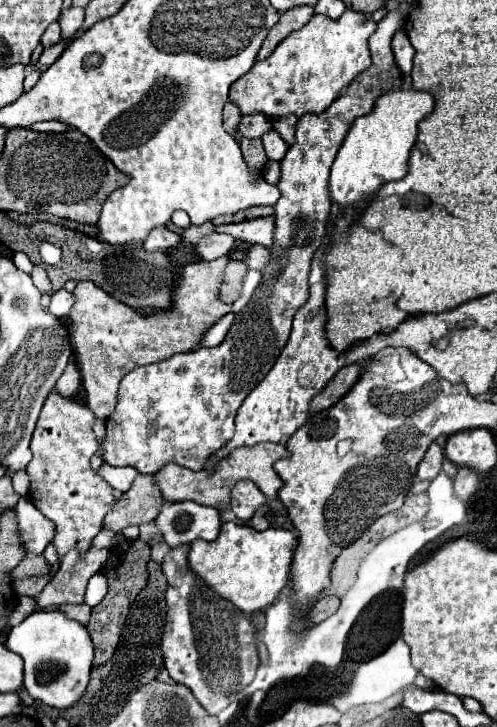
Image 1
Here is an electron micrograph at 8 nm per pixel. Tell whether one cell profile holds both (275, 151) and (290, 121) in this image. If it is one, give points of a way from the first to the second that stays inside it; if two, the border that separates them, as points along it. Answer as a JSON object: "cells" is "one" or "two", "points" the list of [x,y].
{"cells":"two","points":[[273,130],[276,130],[279,133],[279,136],[281,136],[281,138],[288,144],[288,146]]}

